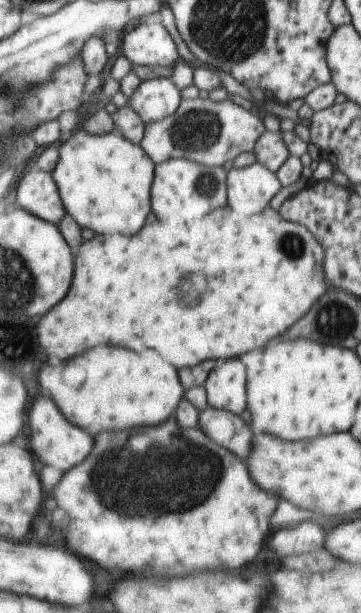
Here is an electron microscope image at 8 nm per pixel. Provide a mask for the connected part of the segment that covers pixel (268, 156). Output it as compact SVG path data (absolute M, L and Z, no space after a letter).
M279 132L262 133L261 138L254 145L253 155L255 162L268 167L274 173L288 160L288 145Z

